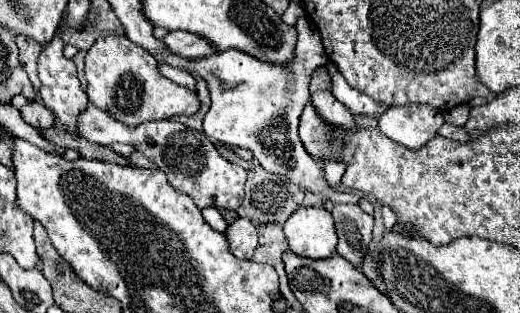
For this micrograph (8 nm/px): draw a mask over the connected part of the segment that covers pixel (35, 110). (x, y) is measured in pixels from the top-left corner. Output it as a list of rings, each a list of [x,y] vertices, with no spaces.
[[[33,100],[25,108],[21,108],[21,116],[23,116],[23,120],[27,124],[35,126],[37,130],[45,130],[45,128],[51,128],[55,124],[53,112],[49,112],[49,108],[45,108],[43,104],[39,104],[37,100]]]

